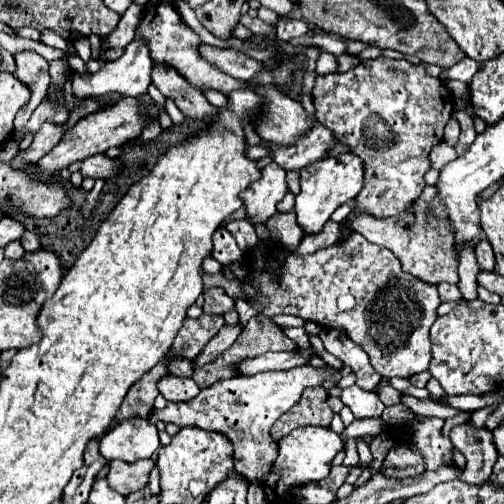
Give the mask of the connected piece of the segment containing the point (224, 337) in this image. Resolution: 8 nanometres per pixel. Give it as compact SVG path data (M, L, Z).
M224 324L220 328L220 332L206 344L204 352L194 360L194 366L204 366L204 364L212 362L216 356L220 356L220 352L228 350L236 342L236 338L240 336L240 330L242 330L242 324L236 324L236 326Z

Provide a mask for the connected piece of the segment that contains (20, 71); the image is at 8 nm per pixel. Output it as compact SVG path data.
M18 52L14 56L14 60L16 60L14 76L22 84L28 84L28 90L32 92L32 98L28 100L28 104L24 104L24 108L20 108L20 112L16 114L16 120L14 120L16 130L22 130L24 124L28 122L30 114L46 98L46 92L50 86L50 76L48 76L48 62L42 56L38 56L36 52Z

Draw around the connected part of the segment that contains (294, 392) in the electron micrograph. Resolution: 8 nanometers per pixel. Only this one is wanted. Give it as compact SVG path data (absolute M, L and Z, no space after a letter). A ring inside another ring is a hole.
M300 366L286 372L258 372L252 376L236 376L230 380L220 380L204 388L196 398L188 402L168 402L164 410L154 410L150 414L150 424L176 424L178 428L196 426L210 432L220 432L232 440L234 454L238 456L236 470L252 484L262 484L278 456L278 444L270 438L272 424L290 410L300 394L308 386L320 386L324 378L330 378L330 370L316 370L312 366Z

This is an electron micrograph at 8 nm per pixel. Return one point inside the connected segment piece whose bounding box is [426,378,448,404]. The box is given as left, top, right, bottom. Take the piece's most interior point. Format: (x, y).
(437, 393)

